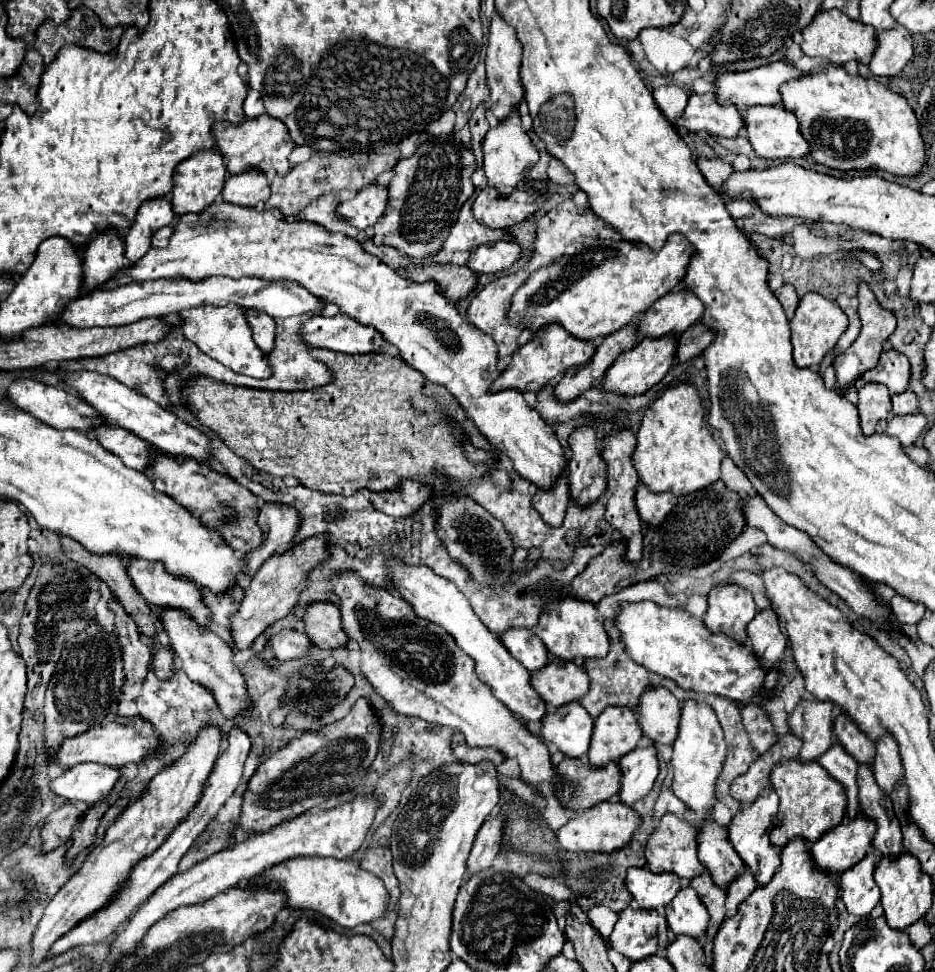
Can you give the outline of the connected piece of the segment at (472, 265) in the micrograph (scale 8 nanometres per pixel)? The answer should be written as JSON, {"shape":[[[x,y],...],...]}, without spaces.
{"shape":[[[495,241],[471,251],[467,267],[475,273],[497,273],[519,259],[519,245],[513,241]]]}

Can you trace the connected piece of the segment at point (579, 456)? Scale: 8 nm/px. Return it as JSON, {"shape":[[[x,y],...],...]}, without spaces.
{"shape":[[[581,427],[577,429],[571,437],[569,437],[569,447],[573,451],[573,457],[567,465],[567,477],[569,477],[569,493],[571,493],[571,499],[577,501],[579,505],[591,505],[595,501],[599,501],[605,493],[605,485],[607,485],[607,465],[605,461],[599,457],[597,453],[597,445],[595,445],[595,431],[591,427]]]}

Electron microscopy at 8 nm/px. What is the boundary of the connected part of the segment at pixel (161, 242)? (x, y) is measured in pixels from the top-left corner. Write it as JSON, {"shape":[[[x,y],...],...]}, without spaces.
{"shape":[[[161,227],[159,231],[155,231],[155,235],[151,237],[151,245],[153,247],[165,247],[167,241],[169,241],[169,235],[171,235],[171,227]]]}

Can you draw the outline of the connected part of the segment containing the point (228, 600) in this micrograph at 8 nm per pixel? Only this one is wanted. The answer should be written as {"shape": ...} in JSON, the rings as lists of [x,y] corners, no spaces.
{"shape":[[[237,583],[231,591],[223,591],[223,595],[215,595],[213,591],[203,591],[203,601],[211,611],[211,621],[229,629],[229,617],[239,609],[243,599],[243,587]]]}

